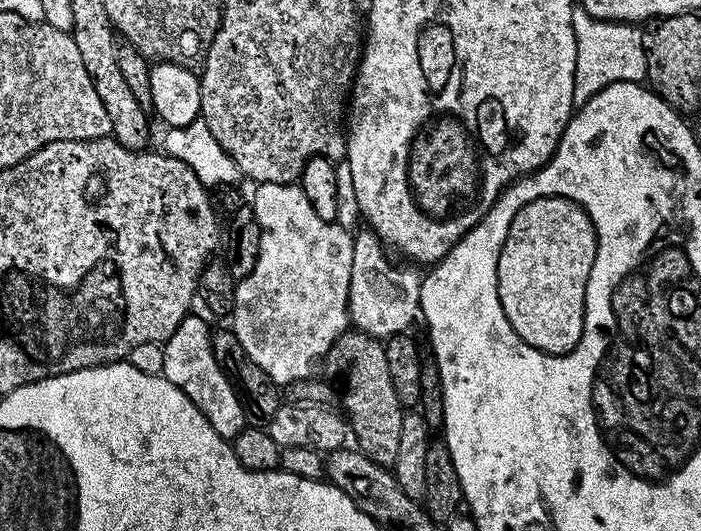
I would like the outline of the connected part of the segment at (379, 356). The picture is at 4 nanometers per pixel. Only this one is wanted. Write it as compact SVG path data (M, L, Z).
M345 330L333 342L327 359L352 360L344 376L343 411L354 440L356 436L355 447L376 464L395 465L398 446L402 442L402 422L406 408L401 404L398 394L394 394L394 382L390 382L390 366L386 363L383 343L364 331Z

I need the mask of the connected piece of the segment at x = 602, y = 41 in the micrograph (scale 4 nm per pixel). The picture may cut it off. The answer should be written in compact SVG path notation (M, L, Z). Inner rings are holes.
M583 8L572 9L576 43L576 65L574 66L574 105L584 104L594 94L614 82L635 84L647 77L646 50L644 49L644 32L635 23L622 20L595 20L586 14ZM584 44L592 44L584 48Z

